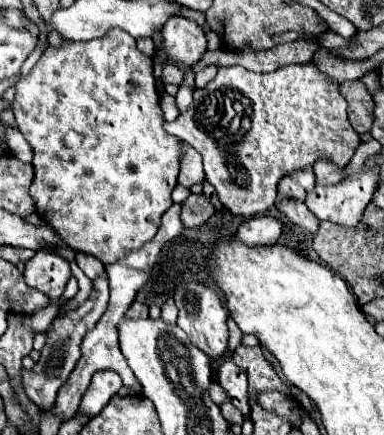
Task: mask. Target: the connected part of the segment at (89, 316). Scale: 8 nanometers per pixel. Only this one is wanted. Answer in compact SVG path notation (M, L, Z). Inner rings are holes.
M100 274L92 280L90 296L78 308L56 316L54 322L50 324L50 328L46 330L46 344L40 352L40 360L36 362L36 366L32 370L22 370L22 390L40 410L48 410L54 406L58 388L68 380L70 372L74 370L74 366L78 362L82 336L90 328L94 328L94 324L100 320L102 312L106 312L106 304L108 304L108 284L106 284L106 274Z

